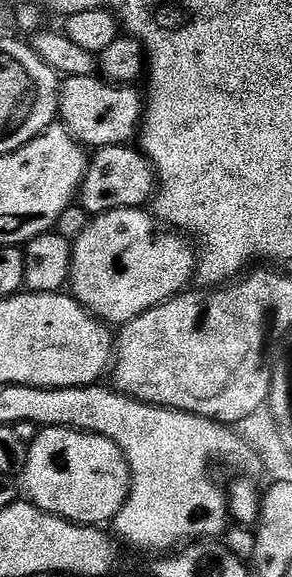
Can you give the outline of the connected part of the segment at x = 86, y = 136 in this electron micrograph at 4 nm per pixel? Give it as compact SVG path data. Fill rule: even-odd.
M96 75L87 78L66 76L61 80L61 93L57 115L60 123L77 139L77 143L89 150L128 145L138 135L145 115L145 100L133 86L106 84Z

